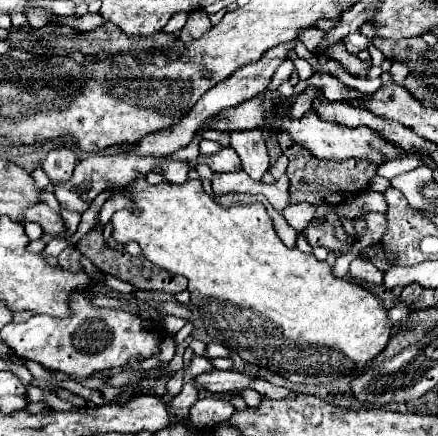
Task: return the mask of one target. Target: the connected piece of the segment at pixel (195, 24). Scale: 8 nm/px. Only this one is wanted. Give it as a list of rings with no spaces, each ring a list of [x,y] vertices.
[[[203,8],[203,10],[195,10],[195,12],[189,14],[189,20],[187,20],[185,28],[183,28],[179,34],[181,34],[183,40],[191,42],[191,40],[195,40],[197,36],[203,36],[203,32],[207,32],[209,28],[211,28],[211,20],[209,20],[207,10]]]

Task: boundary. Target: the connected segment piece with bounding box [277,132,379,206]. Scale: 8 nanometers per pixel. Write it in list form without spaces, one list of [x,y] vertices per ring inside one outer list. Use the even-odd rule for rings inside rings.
[[[286,132],[279,133],[277,139],[283,153],[290,160],[287,176],[291,180],[291,184],[289,184],[289,202],[291,204],[309,202],[313,206],[319,206],[319,204],[337,206],[347,198],[347,194],[359,194],[363,190],[367,190],[369,180],[377,174],[377,168],[379,168],[379,164],[365,160],[365,158],[349,158],[345,162],[319,160],[308,149],[295,142]]]

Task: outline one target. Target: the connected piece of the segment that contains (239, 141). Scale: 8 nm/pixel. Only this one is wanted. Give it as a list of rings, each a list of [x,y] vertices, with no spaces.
[[[255,128],[249,132],[233,132],[231,148],[239,154],[241,168],[253,180],[261,180],[261,176],[269,168],[269,152],[267,152],[261,128]]]

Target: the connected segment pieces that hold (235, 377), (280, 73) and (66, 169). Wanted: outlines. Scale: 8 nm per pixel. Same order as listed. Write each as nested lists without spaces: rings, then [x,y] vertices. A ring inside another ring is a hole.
[[[209,370],[209,372],[203,372],[203,374],[195,376],[195,380],[199,382],[201,388],[205,388],[205,390],[209,390],[213,394],[221,394],[221,392],[249,388],[249,384],[255,378],[239,374],[235,370],[225,370],[225,372],[221,372],[221,370]]]
[[[285,60],[277,70],[275,70],[275,74],[273,74],[273,80],[269,82],[269,90],[277,90],[277,86],[281,84],[281,82],[285,82],[285,80],[289,80],[289,76],[291,76],[291,70],[293,70],[293,62],[291,60]]]
[[[65,142],[63,146],[59,146],[47,154],[41,168],[51,178],[51,186],[57,186],[71,178],[75,164],[77,164],[77,158],[75,158],[73,144]]]

